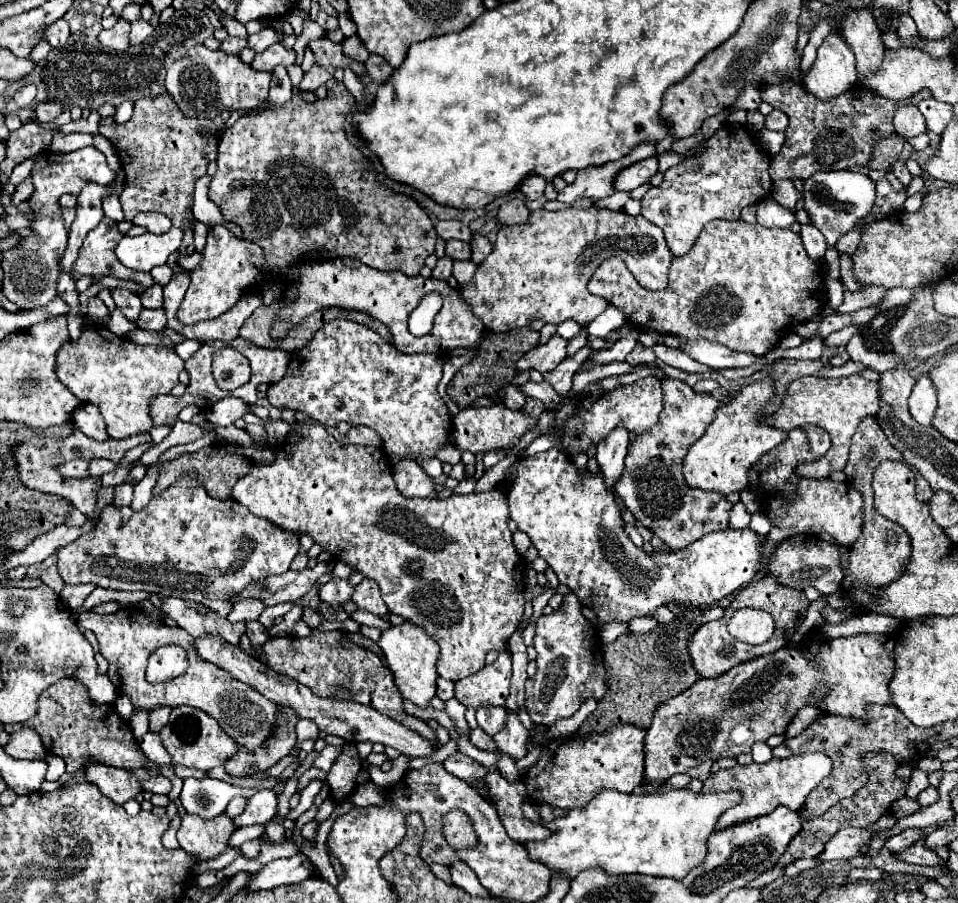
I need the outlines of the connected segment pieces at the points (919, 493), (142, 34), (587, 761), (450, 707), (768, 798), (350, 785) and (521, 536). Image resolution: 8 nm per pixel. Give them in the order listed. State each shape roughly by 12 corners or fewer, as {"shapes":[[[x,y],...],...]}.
{"shapes":[[[916,469],[916,497],[928,502],[934,493]],[[138,19],[130,29],[130,45],[140,45],[154,29]],[[634,725],[552,739],[524,775],[528,799],[584,807],[644,779]],[[458,699],[446,701],[446,713],[462,733],[470,733],[464,713]],[[824,753],[772,759],[710,775],[700,793],[738,791],[726,829],[798,811],[832,771]],[[346,743],[326,773],[336,803],[348,801],[362,761]],[[520,530],[513,533],[513,543],[521,555],[532,545]]]}

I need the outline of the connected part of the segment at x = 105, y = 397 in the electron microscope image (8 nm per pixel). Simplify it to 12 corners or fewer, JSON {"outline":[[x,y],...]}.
{"outline":[[90,325],[58,379],[100,407],[112,439],[148,433],[150,399],[178,385],[170,347]]}

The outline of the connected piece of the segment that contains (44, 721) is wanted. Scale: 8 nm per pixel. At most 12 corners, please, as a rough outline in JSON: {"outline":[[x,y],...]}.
{"outline":[[60,679],[32,719],[44,749],[76,773],[136,771],[146,755],[112,705]]}

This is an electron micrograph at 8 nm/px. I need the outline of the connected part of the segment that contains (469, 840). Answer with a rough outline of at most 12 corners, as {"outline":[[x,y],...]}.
{"outline":[[464,811],[444,815],[446,841],[456,849],[476,847]]}

